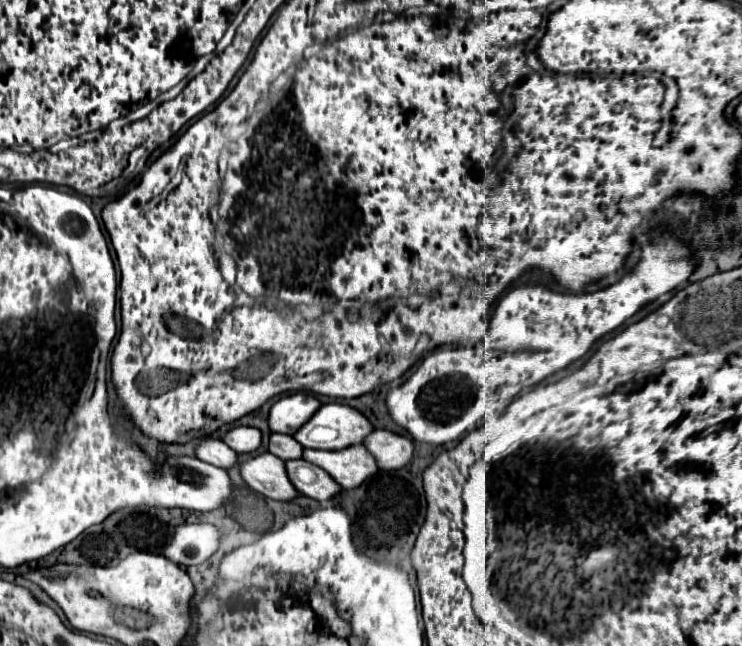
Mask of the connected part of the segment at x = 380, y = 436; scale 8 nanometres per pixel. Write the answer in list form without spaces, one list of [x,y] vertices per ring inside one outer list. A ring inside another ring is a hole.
[[[374,429],[369,438],[365,438],[367,450],[375,456],[381,470],[403,468],[413,458],[413,440],[399,436],[386,429]]]

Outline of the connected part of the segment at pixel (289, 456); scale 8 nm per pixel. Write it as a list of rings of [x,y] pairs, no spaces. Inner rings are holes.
[[[271,434],[269,438],[269,452],[279,456],[281,460],[297,460],[303,458],[303,446],[293,436],[287,434]]]

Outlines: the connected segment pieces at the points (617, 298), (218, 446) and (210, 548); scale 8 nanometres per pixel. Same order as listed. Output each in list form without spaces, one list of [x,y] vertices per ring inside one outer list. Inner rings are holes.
[[[651,230],[643,240],[643,252],[637,270],[605,290],[593,294],[555,294],[541,284],[511,288],[503,293],[497,301],[497,307],[494,307],[493,315],[489,319],[487,336],[482,340],[483,346],[477,348],[467,346],[447,352],[439,352],[437,348],[435,352],[425,354],[417,370],[409,376],[409,380],[387,394],[387,408],[393,420],[405,430],[409,430],[413,440],[429,442],[429,444],[453,442],[465,436],[467,432],[475,430],[485,414],[503,412],[523,388],[531,388],[539,384],[547,376],[555,374],[557,370],[581,358],[595,340],[619,328],[647,302],[659,298],[661,294],[673,290],[675,286],[683,286],[689,274],[693,272],[693,268],[695,268],[695,258],[689,248],[671,242],[659,230]]]
[[[207,438],[197,446],[197,458],[225,470],[239,464],[239,454],[231,450],[225,442],[213,440],[213,438]]]
[[[183,524],[167,544],[165,558],[179,566],[203,564],[217,552],[219,542],[221,532],[213,524]]]

